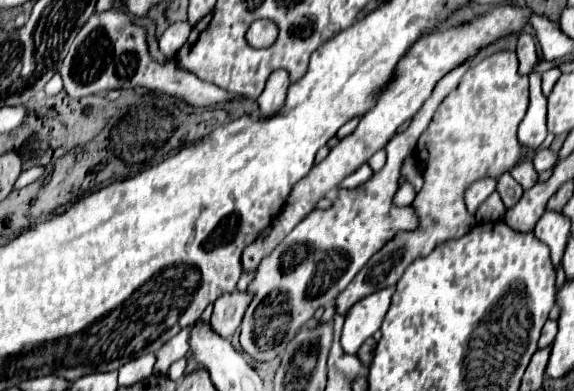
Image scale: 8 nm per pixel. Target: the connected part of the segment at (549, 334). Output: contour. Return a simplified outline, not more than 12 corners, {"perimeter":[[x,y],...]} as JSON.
{"perimeter":[[548,320],[542,328],[538,348],[550,346],[558,332],[558,322]]}

